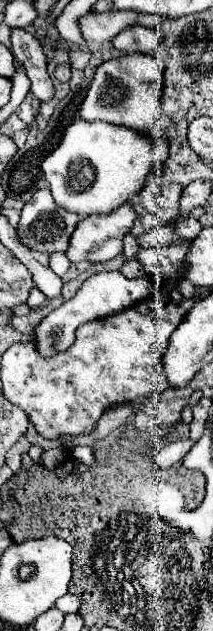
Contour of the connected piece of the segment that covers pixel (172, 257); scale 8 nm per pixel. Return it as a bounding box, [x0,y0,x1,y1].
[137,243,189,283]

